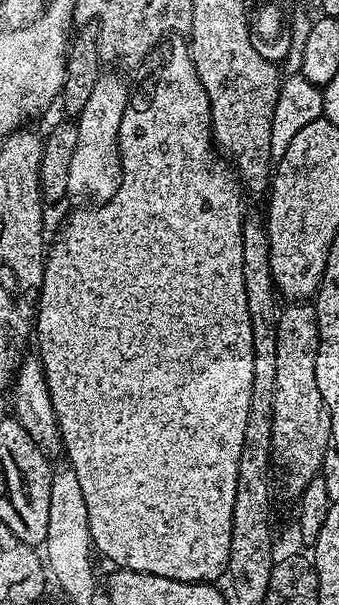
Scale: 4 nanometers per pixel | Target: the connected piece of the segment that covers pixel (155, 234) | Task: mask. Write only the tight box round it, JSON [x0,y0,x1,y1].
[33,34,255,584]

